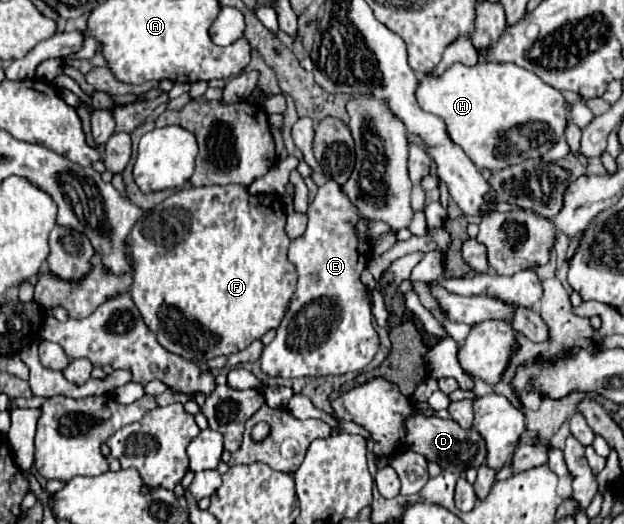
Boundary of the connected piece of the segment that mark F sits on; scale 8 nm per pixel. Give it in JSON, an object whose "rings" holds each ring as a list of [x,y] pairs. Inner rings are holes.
{"rings":[[[202,186],[202,188],[190,188],[190,190],[180,190],[156,208],[148,210],[142,218],[134,224],[132,228],[132,258],[134,258],[134,290],[130,290],[130,296],[144,316],[146,326],[156,334],[158,342],[178,354],[184,356],[186,360],[196,360],[196,362],[206,362],[216,356],[228,356],[234,352],[244,350],[250,346],[254,340],[262,338],[270,328],[276,328],[280,320],[284,318],[284,312],[288,308],[288,302],[296,290],[296,270],[294,264],[288,262],[286,250],[290,246],[290,238],[284,232],[284,206],[280,196],[270,194],[270,196],[252,196],[244,186]]]}

